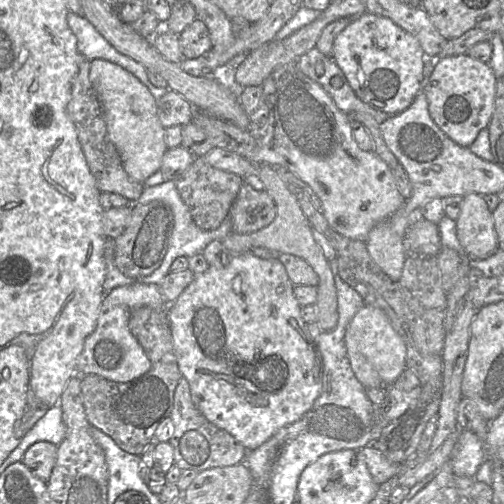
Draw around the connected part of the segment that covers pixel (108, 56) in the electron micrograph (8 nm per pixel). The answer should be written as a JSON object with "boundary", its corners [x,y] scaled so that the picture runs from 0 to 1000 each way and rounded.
{"boundary":[[[137,24],[133,46],[151,71],[157,105],[175,119],[204,117],[240,131],[272,153],[296,177],[308,198],[337,179],[306,171],[292,155],[292,139],[284,129],[234,103],[163,28]]]}

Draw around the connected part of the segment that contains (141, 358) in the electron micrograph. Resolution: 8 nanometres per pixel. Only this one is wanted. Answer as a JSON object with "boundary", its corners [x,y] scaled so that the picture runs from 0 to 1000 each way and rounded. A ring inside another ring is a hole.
{"boundary":[[[270,558],[208,583],[192,647],[171,671],[167,690],[155,708],[153,742],[157,746],[192,742],[224,758],[248,760],[276,750],[300,730],[294,706],[254,649],[260,619],[282,607],[331,617],[333,605],[319,583],[317,565]]]}

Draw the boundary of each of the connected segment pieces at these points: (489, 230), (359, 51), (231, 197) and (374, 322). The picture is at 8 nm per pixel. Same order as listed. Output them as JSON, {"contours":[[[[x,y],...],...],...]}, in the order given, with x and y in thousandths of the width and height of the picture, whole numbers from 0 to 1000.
{"contours":[[[[954,387],[919,391],[903,444],[911,482],[933,514],[968,512],[990,494],[976,423]]],[[[722,24],[692,40],[690,50],[665,73],[659,115],[683,145],[710,194],[746,220],[772,230],[808,216],[835,175],[843,109],[831,81],[784,48],[774,36]]],[[[387,313],[371,339],[349,359],[351,377],[375,413],[385,442],[401,456],[431,454],[452,429],[484,355],[411,325],[403,313]]],[[[722,605],[688,645],[683,675],[698,736],[724,770],[770,774],[806,732],[802,677],[752,611]]]]}

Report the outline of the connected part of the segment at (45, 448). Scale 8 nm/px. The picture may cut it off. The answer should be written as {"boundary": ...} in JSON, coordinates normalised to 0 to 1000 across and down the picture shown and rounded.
{"boundary":[[[71,877],[50,895],[42,915],[63,942],[93,956],[111,917],[113,891],[101,877]]]}

